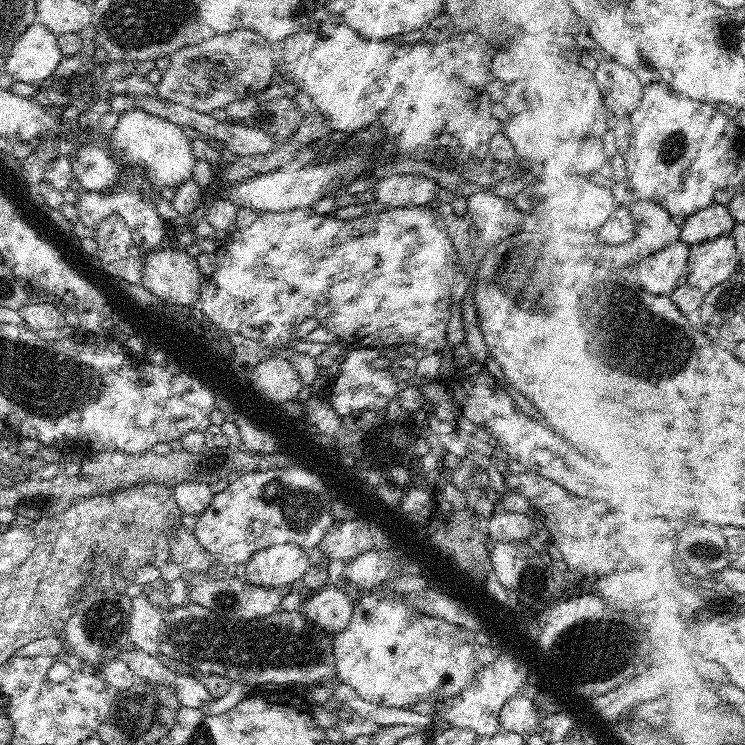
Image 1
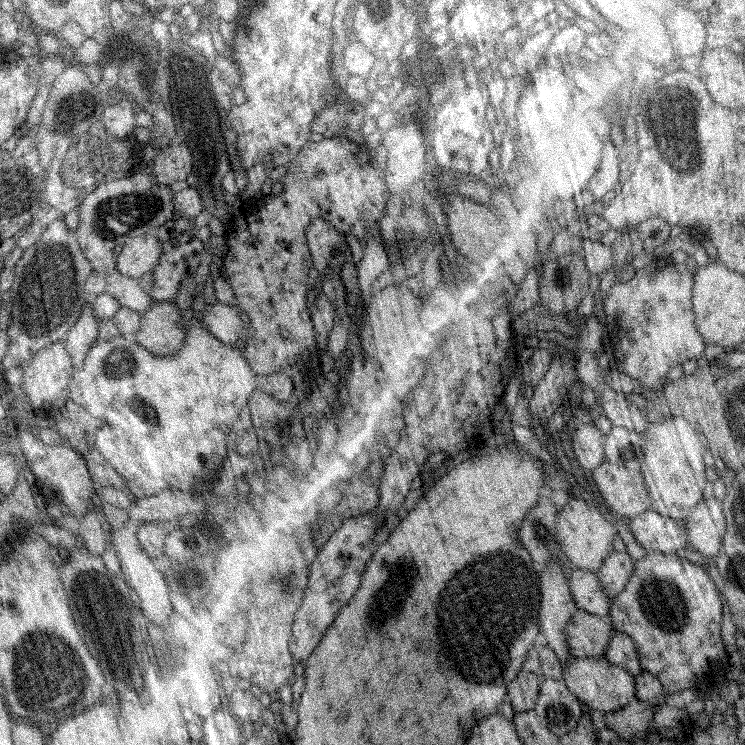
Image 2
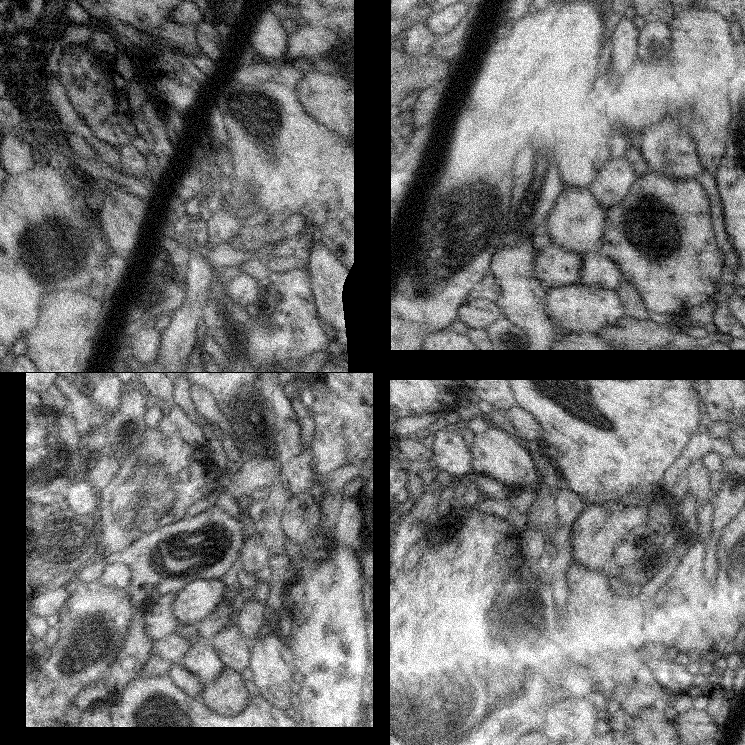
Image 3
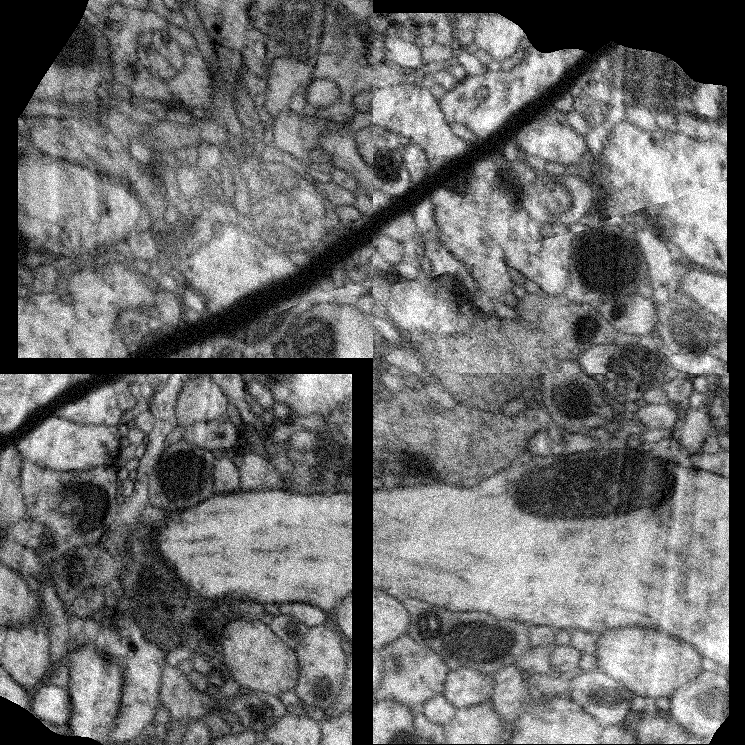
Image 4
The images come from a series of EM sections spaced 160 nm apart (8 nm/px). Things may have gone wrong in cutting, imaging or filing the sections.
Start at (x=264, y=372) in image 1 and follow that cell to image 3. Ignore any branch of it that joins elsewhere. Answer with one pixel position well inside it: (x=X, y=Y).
(x=61, y=350)

